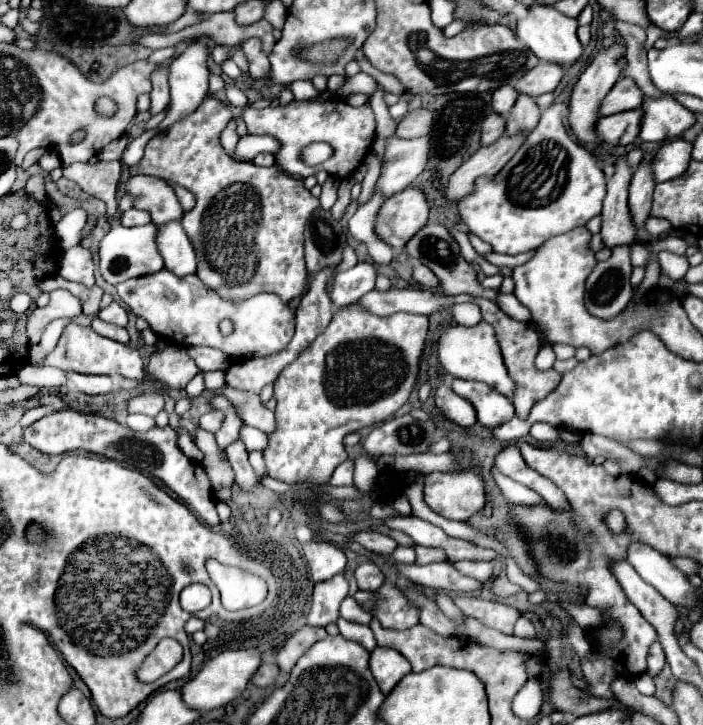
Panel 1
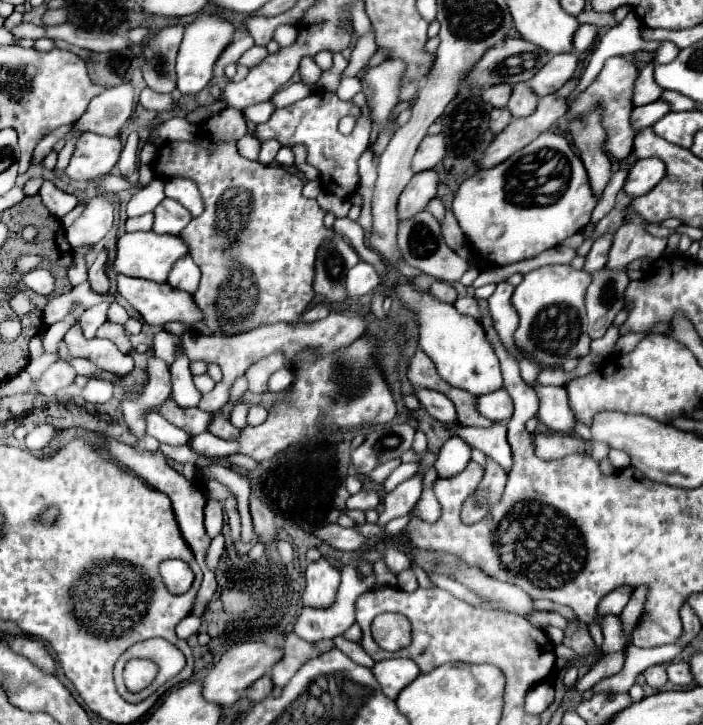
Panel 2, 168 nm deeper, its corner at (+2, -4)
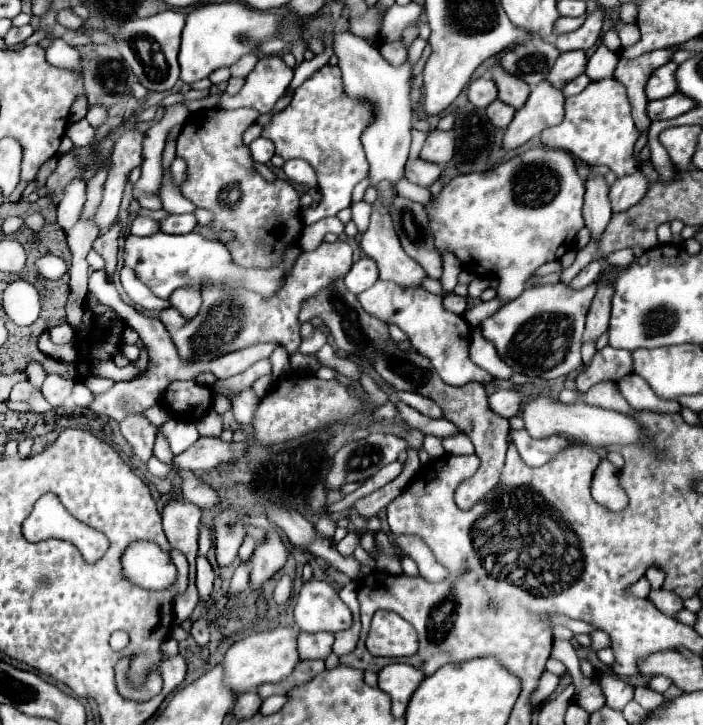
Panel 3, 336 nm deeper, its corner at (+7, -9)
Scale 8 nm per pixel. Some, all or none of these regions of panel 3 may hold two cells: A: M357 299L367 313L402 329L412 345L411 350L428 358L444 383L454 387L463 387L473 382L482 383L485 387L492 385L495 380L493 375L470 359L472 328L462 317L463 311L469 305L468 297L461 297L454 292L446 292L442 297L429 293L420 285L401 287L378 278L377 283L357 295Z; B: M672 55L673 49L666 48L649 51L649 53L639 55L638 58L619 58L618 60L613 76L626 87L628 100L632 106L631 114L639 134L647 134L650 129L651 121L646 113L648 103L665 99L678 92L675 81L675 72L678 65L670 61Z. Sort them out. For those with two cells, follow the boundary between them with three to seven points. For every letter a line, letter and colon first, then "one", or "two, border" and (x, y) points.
A: two, border (443, 297), (441, 303), (451, 312), (461, 315)
B: two, border (669, 61), (661, 64), (647, 79), (644, 85), (644, 94), (648, 102)

